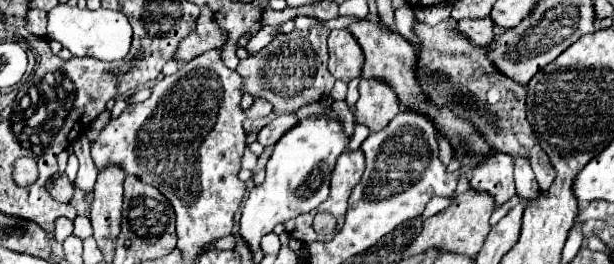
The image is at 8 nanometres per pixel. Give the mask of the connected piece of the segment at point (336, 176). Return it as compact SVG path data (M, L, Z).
M345 151L339 155L335 169L331 173L331 191L327 201L319 205L317 211L329 211L337 219L337 231L343 227L345 211L347 211L347 199L351 195L351 189L359 183L359 177L363 175L363 153L357 151Z

